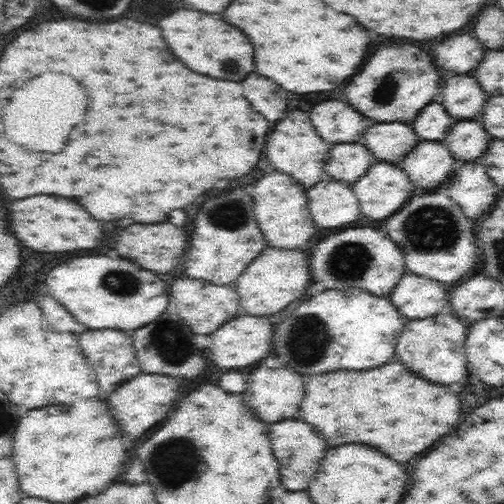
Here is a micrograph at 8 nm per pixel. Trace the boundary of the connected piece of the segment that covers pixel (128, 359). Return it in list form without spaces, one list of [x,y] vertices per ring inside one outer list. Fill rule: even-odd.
[[[116,328],[84,330],[80,334],[80,344],[82,344],[84,352],[86,352],[86,358],[90,360],[90,364],[96,370],[96,378],[98,378],[102,396],[106,396],[108,392],[116,390],[120,384],[130,380],[131,376],[141,372],[135,348],[133,347],[132,337],[128,336],[127,331]]]

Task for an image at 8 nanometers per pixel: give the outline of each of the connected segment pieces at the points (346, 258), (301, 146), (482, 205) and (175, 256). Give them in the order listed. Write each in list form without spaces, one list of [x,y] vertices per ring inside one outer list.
[[[374,226],[344,228],[326,236],[316,246],[310,260],[314,280],[323,280],[326,288],[355,286],[387,297],[406,271],[403,249],[388,236],[386,230]]]
[[[304,110],[286,112],[284,118],[280,118],[274,124],[274,128],[272,128],[272,132],[270,132],[268,140],[266,140],[268,160],[272,160],[272,164],[276,168],[282,168],[282,171],[290,173],[290,176],[298,179],[306,188],[318,182],[322,177],[327,176],[324,167],[330,147],[331,143],[318,134],[316,127],[310,120],[310,114],[304,112]]]
[[[468,161],[458,162],[452,172],[452,186],[448,188],[464,213],[474,220],[486,215],[500,196],[500,186],[490,177],[486,165]]]
[[[132,224],[120,232],[118,254],[140,264],[144,270],[152,272],[170,272],[180,264],[182,246],[186,248],[186,234],[182,228],[172,224]]]

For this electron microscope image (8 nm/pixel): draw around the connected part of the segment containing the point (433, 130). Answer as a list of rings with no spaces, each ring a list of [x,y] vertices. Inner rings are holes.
[[[440,98],[430,101],[416,113],[410,125],[421,139],[446,139],[451,126],[458,120],[440,102]]]

